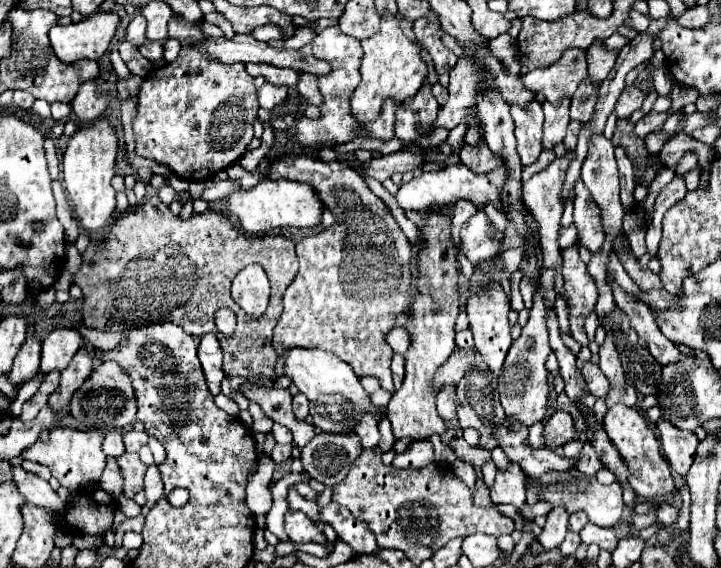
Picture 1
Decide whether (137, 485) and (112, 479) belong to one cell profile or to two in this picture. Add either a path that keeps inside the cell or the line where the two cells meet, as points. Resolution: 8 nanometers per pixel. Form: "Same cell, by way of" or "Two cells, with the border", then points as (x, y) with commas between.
Two cells, with the border (117, 458), (117, 463), (119, 464), (119, 467), (121, 467), (121, 471), (124, 477), (124, 494)

